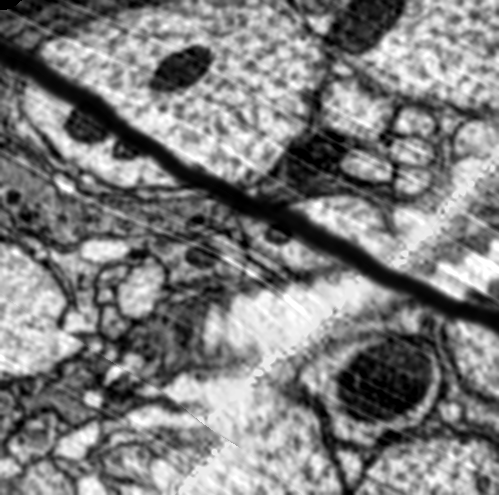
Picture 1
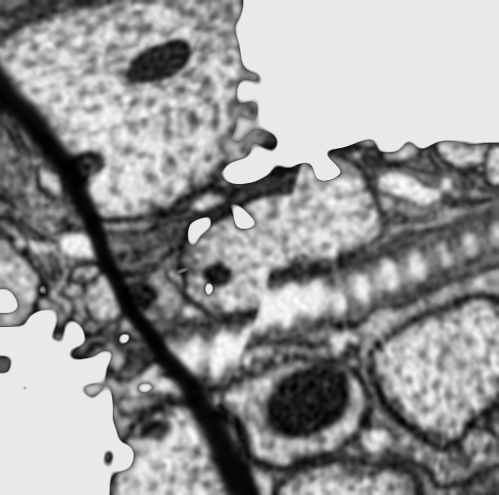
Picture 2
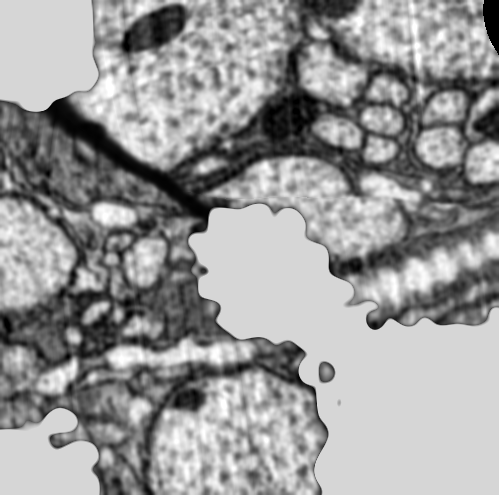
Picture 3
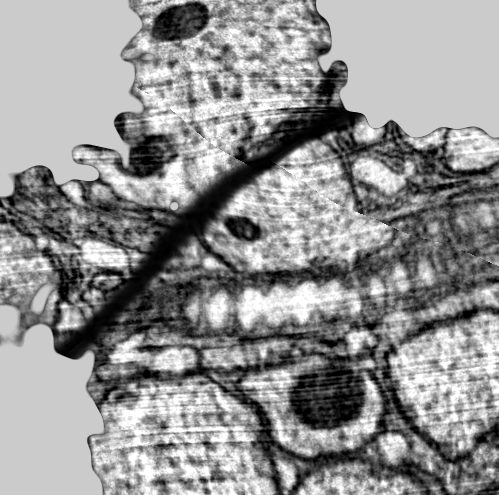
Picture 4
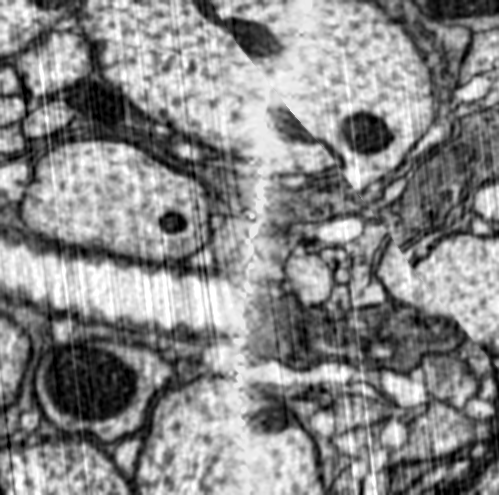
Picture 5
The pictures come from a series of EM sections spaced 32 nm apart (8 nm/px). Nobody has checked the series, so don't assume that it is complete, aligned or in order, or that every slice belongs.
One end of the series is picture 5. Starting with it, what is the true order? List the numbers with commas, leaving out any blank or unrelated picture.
5, 1, 3, 2, 4

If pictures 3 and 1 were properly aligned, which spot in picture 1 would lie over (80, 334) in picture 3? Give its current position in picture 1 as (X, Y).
(99, 398)

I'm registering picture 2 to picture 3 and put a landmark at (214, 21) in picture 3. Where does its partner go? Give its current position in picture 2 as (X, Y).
(217, 57)

